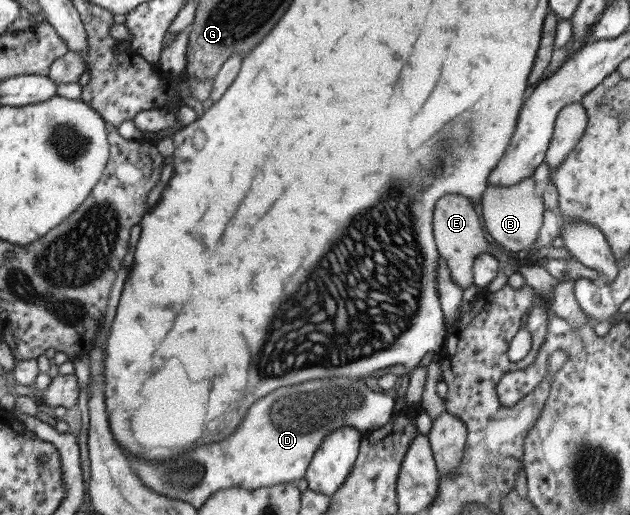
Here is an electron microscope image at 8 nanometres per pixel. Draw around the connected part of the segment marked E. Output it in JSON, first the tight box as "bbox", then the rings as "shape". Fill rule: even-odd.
{"bbox":[432,193,516,287],"shape":[[[459,193],[444,194],[435,202],[433,208],[432,235],[438,255],[445,259],[447,272],[451,273],[452,280],[461,287],[471,287],[473,259],[481,253],[488,253],[497,258],[499,268],[506,277],[516,271],[516,262],[503,250],[493,248],[485,240],[479,224],[478,209],[471,206],[469,199]]]}

